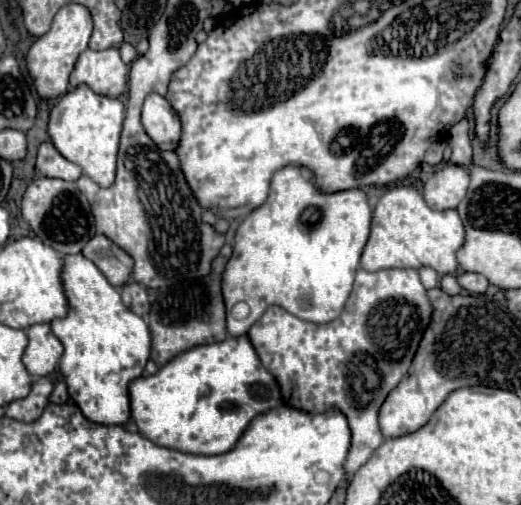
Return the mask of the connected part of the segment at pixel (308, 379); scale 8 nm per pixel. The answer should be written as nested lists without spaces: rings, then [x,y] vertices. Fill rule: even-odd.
[[[358,270],[356,286],[346,302],[344,312],[332,324],[312,324],[288,314],[280,306],[270,306],[264,316],[250,328],[248,338],[254,344],[262,366],[278,380],[282,388],[282,400],[286,406],[306,410],[310,414],[320,414],[330,408],[338,408],[350,424],[350,452],[344,464],[346,480],[372,456],[372,452],[382,444],[382,432],[378,428],[378,410],[392,388],[406,376],[418,342],[430,322],[432,306],[426,290],[418,278],[418,270]]]

